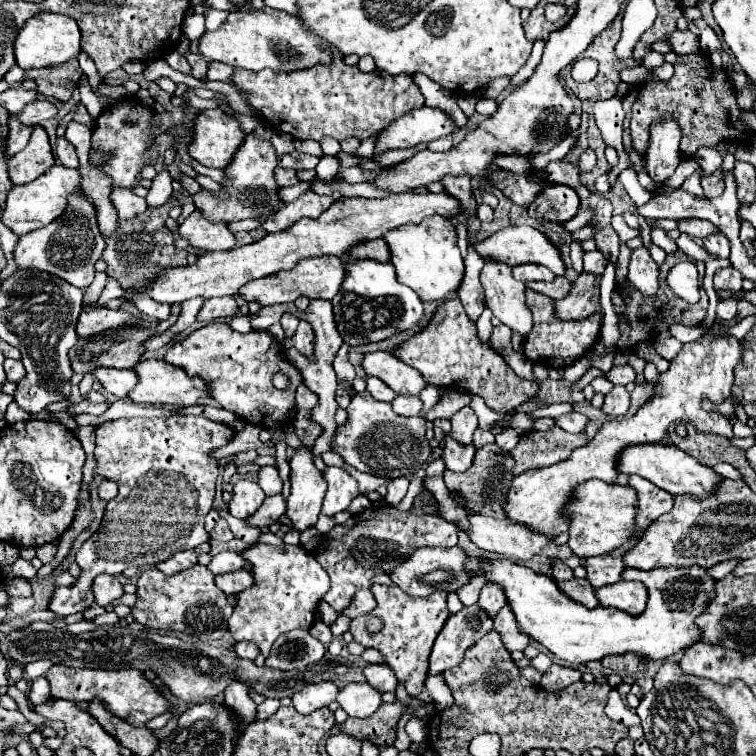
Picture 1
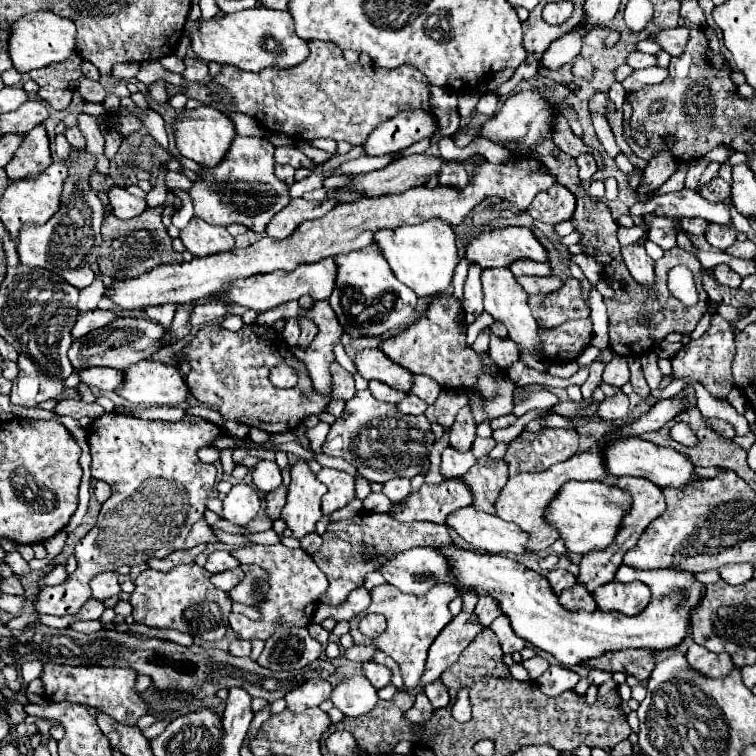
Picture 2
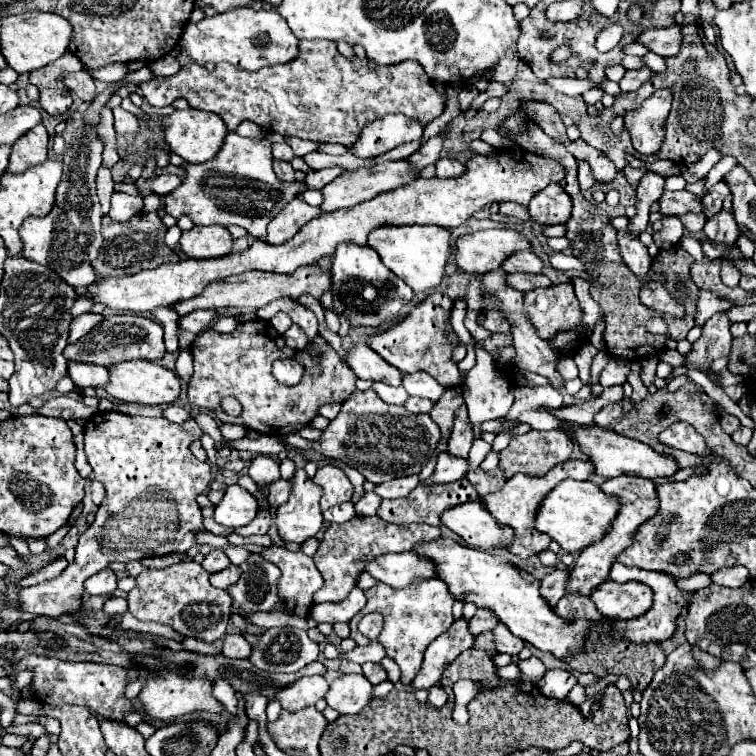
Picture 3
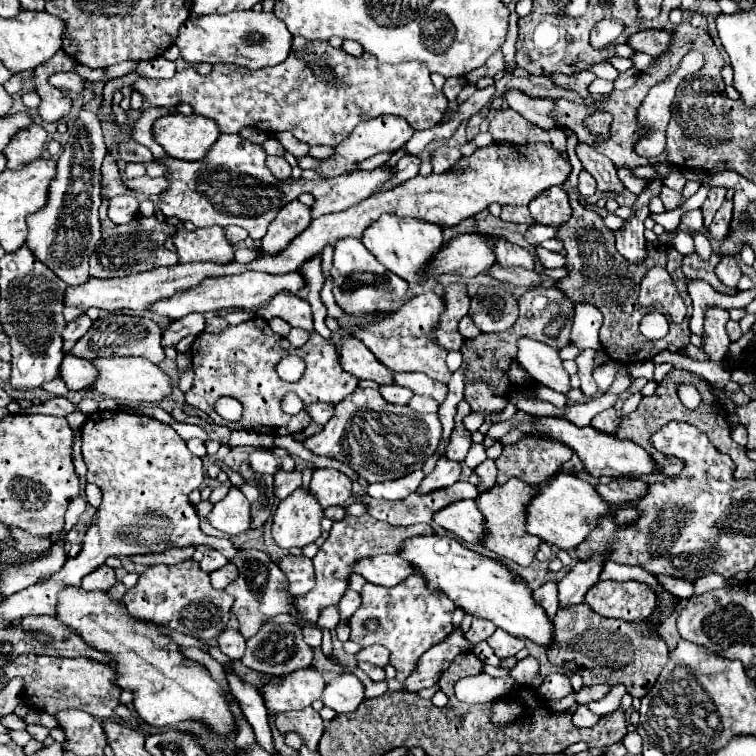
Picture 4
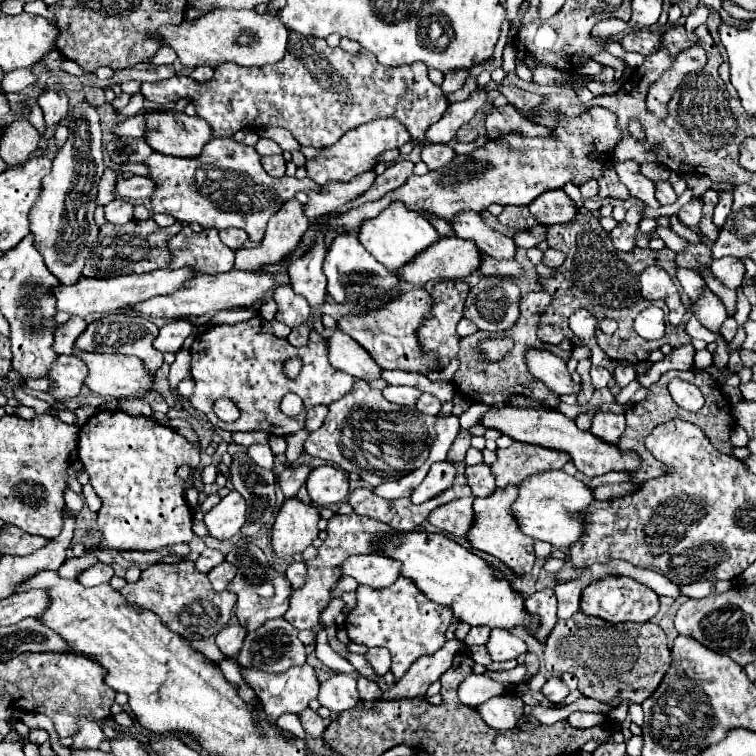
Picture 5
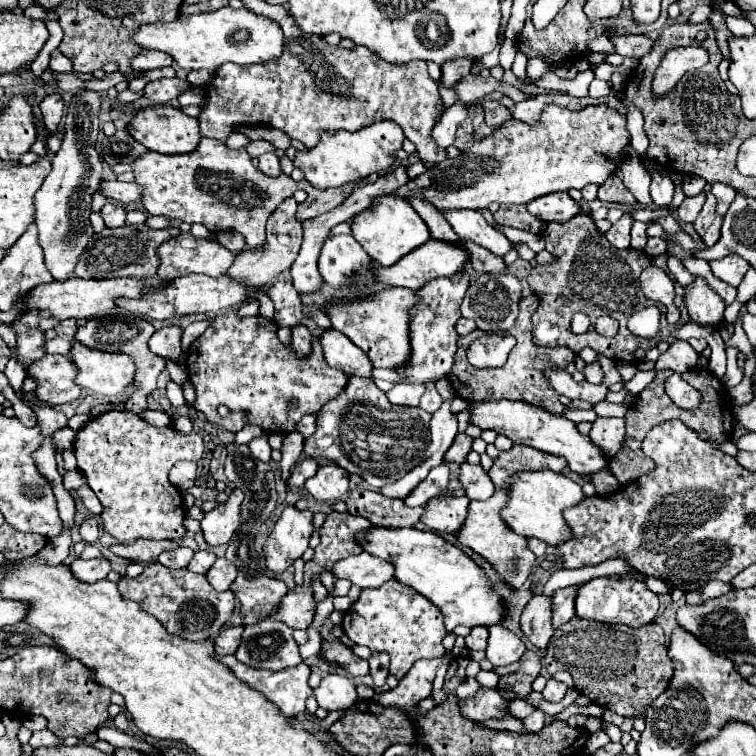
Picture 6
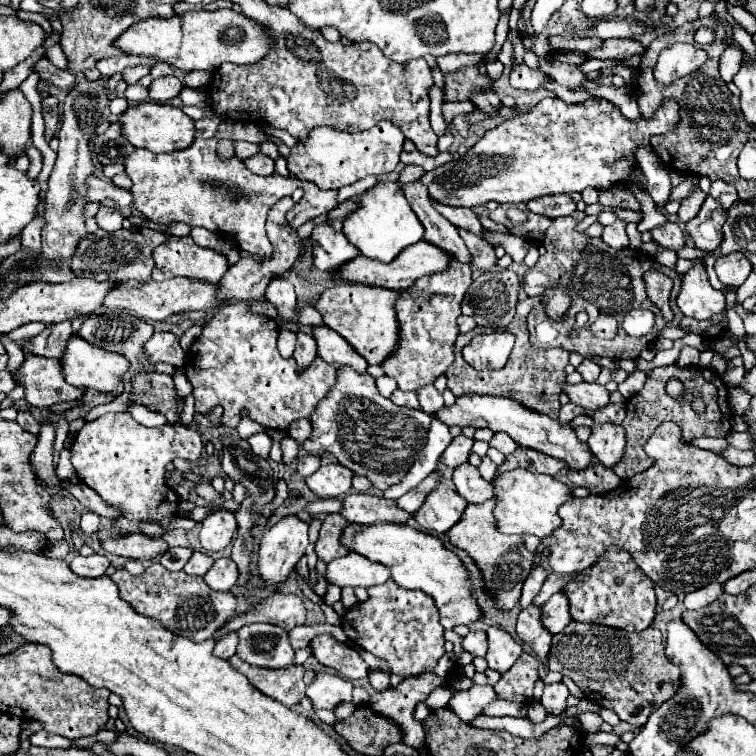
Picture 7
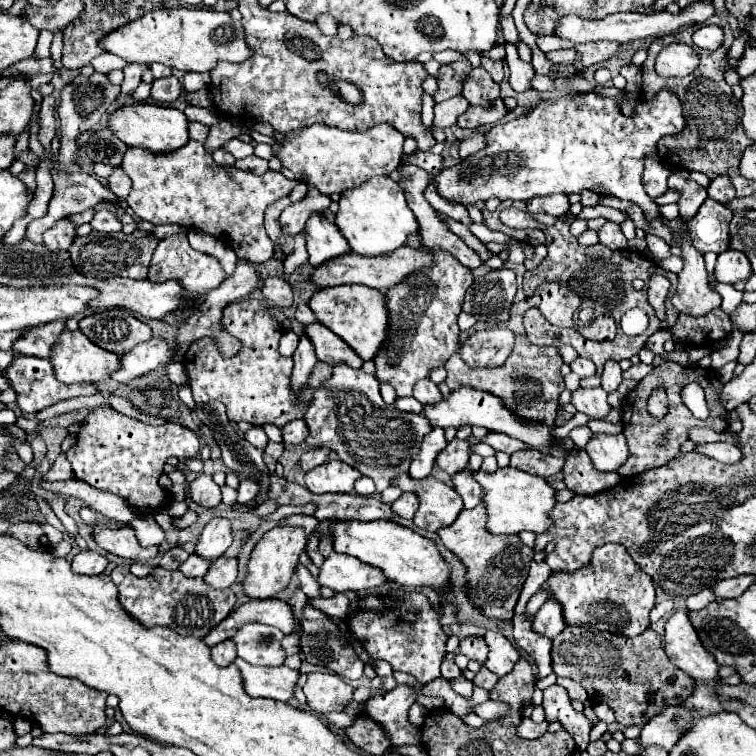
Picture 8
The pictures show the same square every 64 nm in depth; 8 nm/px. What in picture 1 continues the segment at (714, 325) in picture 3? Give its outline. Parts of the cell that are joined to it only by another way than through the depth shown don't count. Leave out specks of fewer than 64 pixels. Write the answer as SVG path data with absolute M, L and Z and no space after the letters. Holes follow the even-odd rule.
M704 334L702 338L684 344L678 356L670 362L668 372L664 372L660 376L658 386L654 386L652 398L644 406L640 406L634 416L612 418L600 428L600 432L594 436L590 444L572 452L568 460L548 468L528 470L520 476L514 476L502 504L502 512L506 514L506 518L524 524L536 534L542 534L546 538L556 538L560 532L566 532L568 528L568 524L564 524L564 516L560 516L560 508L564 508L564 500L568 498L568 492L572 492L576 484L582 484L592 478L614 482L614 478L618 476L616 456L628 444L640 444L640 442L666 444L664 438L668 434L668 426L674 422L676 424L692 422L700 432L712 432L718 436L734 438L732 424L720 414L704 412L700 408L700 402L702 396L708 396L714 404L730 396L730 388L734 384L734 368L740 362L740 356L742 356L740 340L728 334L714 338L712 334Z

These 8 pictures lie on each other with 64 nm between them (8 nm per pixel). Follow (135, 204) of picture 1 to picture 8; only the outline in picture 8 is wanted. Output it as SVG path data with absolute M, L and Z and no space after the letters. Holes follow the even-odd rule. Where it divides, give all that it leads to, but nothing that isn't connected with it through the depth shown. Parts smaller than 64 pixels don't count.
M98 208L94 218L90 220L90 226L92 226L92 230L104 232L104 234L112 234L112 232L120 232L122 230L120 220L108 208Z

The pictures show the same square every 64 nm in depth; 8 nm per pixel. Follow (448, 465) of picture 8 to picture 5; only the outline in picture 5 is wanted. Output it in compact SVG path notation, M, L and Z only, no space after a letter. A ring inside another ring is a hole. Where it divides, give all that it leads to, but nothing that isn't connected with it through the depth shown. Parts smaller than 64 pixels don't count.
M460 430L460 432L458 432L454 444L452 444L450 450L448 450L448 460L450 460L450 462L462 462L462 460L464 460L464 456L466 456L466 452L468 452L468 448L470 448L470 438L472 438L472 436L470 436L468 430Z

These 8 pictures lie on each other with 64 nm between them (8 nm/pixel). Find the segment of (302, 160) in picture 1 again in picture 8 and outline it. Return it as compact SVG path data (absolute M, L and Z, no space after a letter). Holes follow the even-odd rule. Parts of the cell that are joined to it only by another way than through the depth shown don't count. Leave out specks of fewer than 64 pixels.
M232 138L232 140L228 140L228 142L222 146L222 150L228 152L228 154L232 154L234 158L246 158L246 156L250 156L250 154L254 152L254 146L248 144L248 142L242 142L242 140L238 140L238 138Z

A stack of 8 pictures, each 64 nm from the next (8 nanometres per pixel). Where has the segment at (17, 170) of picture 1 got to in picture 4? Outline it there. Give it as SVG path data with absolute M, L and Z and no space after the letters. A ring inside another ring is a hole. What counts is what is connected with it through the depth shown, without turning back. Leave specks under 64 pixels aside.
M30 124L28 128L16 132L8 146L4 148L4 156L8 160L10 170L20 170L24 164L42 156L46 144L46 130L40 124Z

